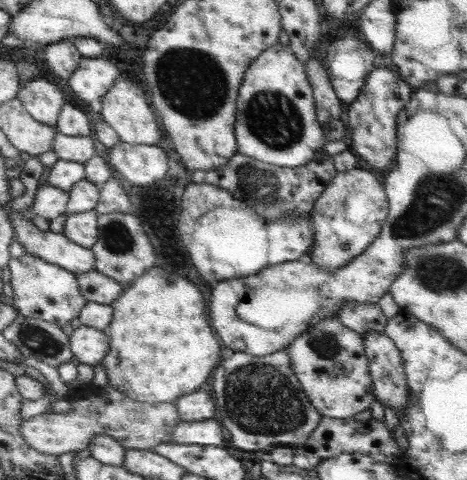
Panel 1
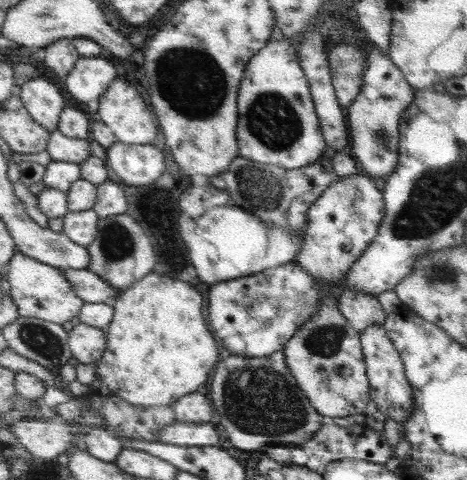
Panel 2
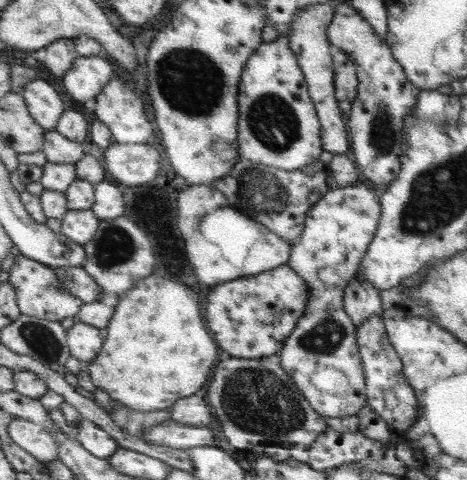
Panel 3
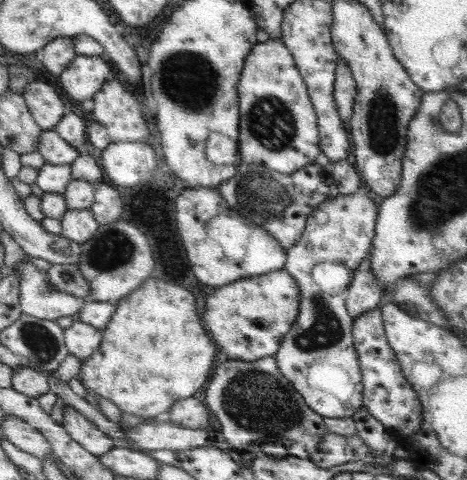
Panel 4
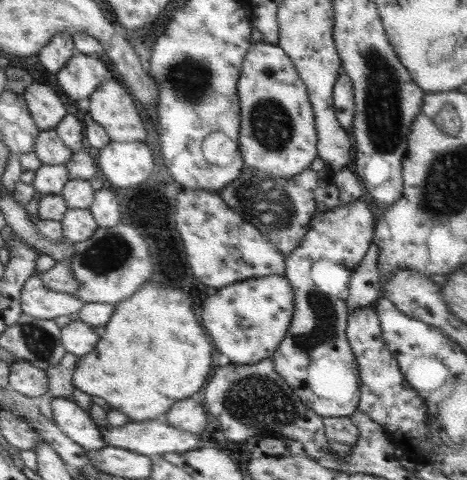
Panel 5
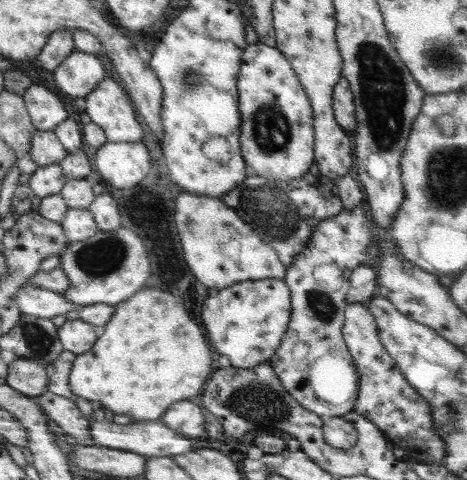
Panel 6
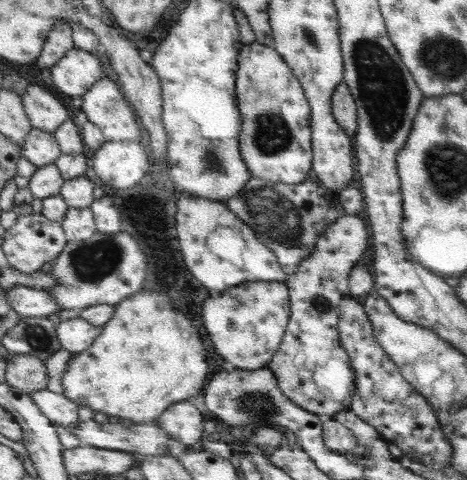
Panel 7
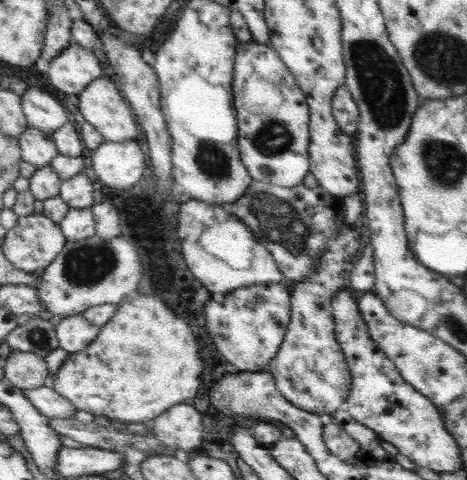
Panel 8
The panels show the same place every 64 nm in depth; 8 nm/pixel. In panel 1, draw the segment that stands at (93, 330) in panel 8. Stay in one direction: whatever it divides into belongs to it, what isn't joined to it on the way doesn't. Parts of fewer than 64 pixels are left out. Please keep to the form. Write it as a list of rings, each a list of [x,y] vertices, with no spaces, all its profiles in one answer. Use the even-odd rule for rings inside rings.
[[[77,326],[69,336],[69,350],[77,358],[79,364],[97,366],[103,362],[109,346],[109,336],[93,326]]]

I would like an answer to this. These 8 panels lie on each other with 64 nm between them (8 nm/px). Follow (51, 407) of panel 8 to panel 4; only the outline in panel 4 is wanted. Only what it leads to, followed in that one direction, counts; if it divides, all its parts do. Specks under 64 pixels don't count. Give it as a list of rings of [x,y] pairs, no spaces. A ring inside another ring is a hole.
[[[65,402],[61,408],[61,428],[67,432],[71,440],[75,440],[93,456],[105,454],[113,448],[113,440],[109,440],[105,432],[99,432],[99,428],[87,416],[83,416],[79,410]]]

